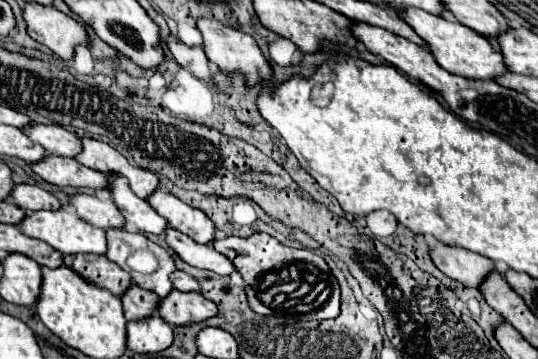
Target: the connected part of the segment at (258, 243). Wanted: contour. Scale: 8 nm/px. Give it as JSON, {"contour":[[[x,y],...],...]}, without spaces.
{"contour":[[[255,233],[255,235],[247,237],[247,239],[241,239],[241,237],[213,239],[211,247],[231,259],[231,263],[235,265],[235,269],[239,271],[239,275],[245,281],[245,293],[247,293],[249,307],[259,315],[267,315],[267,307],[263,307],[263,303],[259,303],[259,299],[255,299],[255,275],[263,275],[263,271],[271,271],[271,267],[279,267],[279,263],[291,263],[291,259],[295,259],[295,263],[311,263],[311,267],[319,267],[319,271],[331,271],[321,255],[317,255],[317,253],[313,253],[309,249],[287,247],[287,245],[279,243],[275,237],[271,237],[267,233]]]}

